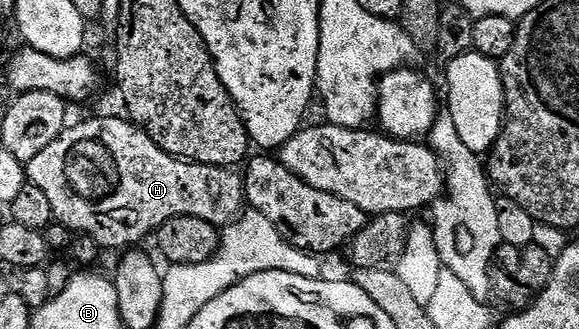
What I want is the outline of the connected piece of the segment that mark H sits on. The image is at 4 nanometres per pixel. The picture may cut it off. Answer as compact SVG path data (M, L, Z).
M95 117L80 125L72 124L56 141L49 143L37 159L26 162L26 180L45 191L58 224L69 227L74 234L92 236L104 250L123 251L143 243L139 241L150 233L152 236L174 217L205 219L216 227L226 227L239 220L245 209L247 191L244 178L240 174L238 177L234 168L180 161L157 147L144 129L120 117Z

